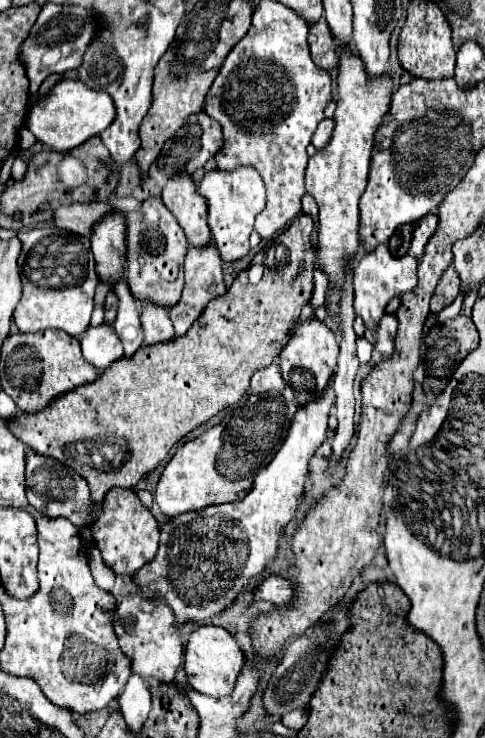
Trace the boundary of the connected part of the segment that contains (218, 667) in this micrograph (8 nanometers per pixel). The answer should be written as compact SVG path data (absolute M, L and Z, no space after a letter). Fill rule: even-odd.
M201 625L199 629L193 631L187 651L185 651L185 675L187 675L187 683L203 693L203 695L211 695L215 699L227 697L233 693L235 689L235 681L243 669L245 663L245 655L239 647L239 643L233 639L233 635L223 629L223 627L215 627L215 625Z

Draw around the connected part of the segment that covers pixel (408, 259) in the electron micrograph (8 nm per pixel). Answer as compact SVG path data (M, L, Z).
M379 245L373 253L365 253L365 257L357 263L353 271L355 279L355 311L363 319L365 327L375 333L381 317L385 315L385 307L393 297L399 297L417 285L417 259L411 255L393 257L387 245Z

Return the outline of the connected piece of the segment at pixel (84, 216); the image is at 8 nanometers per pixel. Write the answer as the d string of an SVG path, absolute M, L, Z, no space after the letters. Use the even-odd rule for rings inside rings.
M73 203L55 211L55 223L61 229L89 237L93 225L99 223L109 211L113 211L113 207L107 203Z

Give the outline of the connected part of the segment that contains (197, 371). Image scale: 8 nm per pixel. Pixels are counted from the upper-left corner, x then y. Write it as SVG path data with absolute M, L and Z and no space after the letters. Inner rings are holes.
M301 215L297 221L291 223L289 229L285 229L285 231L279 235L279 241L281 241L281 243L275 241L275 239L265 241L261 247L263 247L263 249L275 249L279 255L281 255L281 247L287 247L287 249L289 249L289 265L287 265L287 267L281 265L281 259L279 259L277 253L275 253L275 255L267 255L267 253L265 253L263 257L273 257L273 259L275 259L273 269L265 269L265 275L263 275L263 279L261 279L257 285L251 285L251 283L247 281L247 275L241 275L241 277L235 281L233 291L227 289L225 295L221 295L219 299L213 299L213 301L203 309L201 317L199 317L199 319L195 321L195 325L189 329L189 335L185 335L185 337L175 337L171 343L161 343L161 345L147 345L147 347L141 347L131 359L123 357L123 359L115 361L113 365L109 365L109 367L103 371L103 375L99 375L91 385L81 385L79 389L73 389L71 393L63 393L63 397L57 397L55 401L51 401L51 405L47 405L47 409L41 409L39 413L21 413L21 415L19 415L19 421L7 421L7 427L11 429L11 433L15 433L15 437L19 437L19 439L21 439L27 447L31 447L35 453L45 455L45 457L53 457L53 459L57 459L57 461L63 461L63 463L69 465L71 469L75 469L81 477L85 477L87 483L89 483L89 487L91 487L91 493L93 493L93 499L95 499L95 501L103 501L103 497L105 497L105 495L109 493L109 489L113 489L113 487L135 487L135 483L137 483L145 473L151 473L151 471L153 471L153 469L167 457L169 449L171 449L179 439L183 439L189 431L193 431L193 429L197 429L199 425L203 425L205 421L209 421L213 415L217 415L217 413L223 411L225 407L237 403L237 401L247 393L251 375L253 375L255 371L259 371L259 369L269 367L269 365L279 357L283 345L287 345L287 341L291 339L291 329L295 329L295 325L297 325L297 321L299 321L299 315L301 315L301 309L309 303L309 299L311 299L312 296L315 251L313 251L311 239L309 239L311 231L313 231L313 219L307 217L307 215ZM199 333L203 335L203 337L199 337L199 339L203 339L203 341L199 341L199 345L195 345L195 339L197 339ZM95 439L123 441L123 443L127 445L127 457L125 457L125 461L121 461L119 465L115 463L115 467L99 467L99 463L95 465L93 459L83 459L83 453L77 453L77 445L79 445L79 443L85 443L85 441L95 441Z

